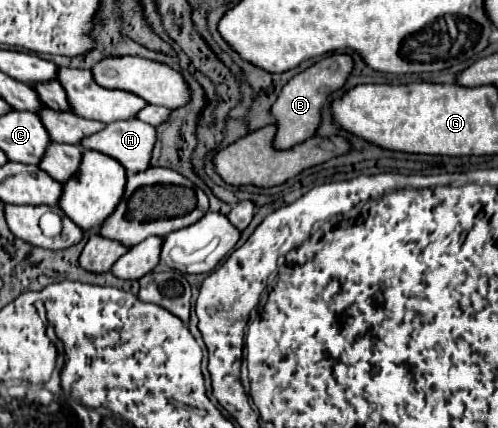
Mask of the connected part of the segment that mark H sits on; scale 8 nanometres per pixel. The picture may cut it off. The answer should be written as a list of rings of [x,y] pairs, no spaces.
[[[142,120],[110,122],[102,132],[82,140],[88,150],[98,150],[116,158],[128,174],[138,174],[150,168],[152,152],[156,146],[156,128]]]

